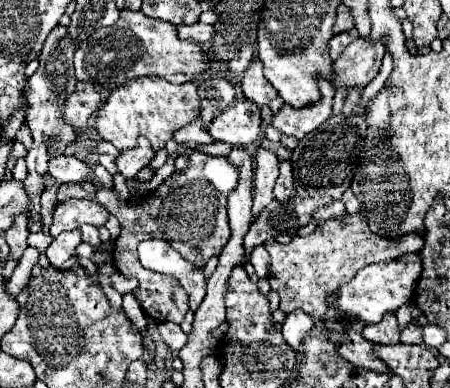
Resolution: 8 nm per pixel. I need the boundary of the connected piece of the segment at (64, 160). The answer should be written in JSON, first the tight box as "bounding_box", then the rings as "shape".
{"bounding_box":[49,155,91,185],"shape":[[[59,155],[49,161],[49,173],[51,177],[61,185],[61,183],[83,183],[87,181],[91,169],[79,161],[75,155]]]}

